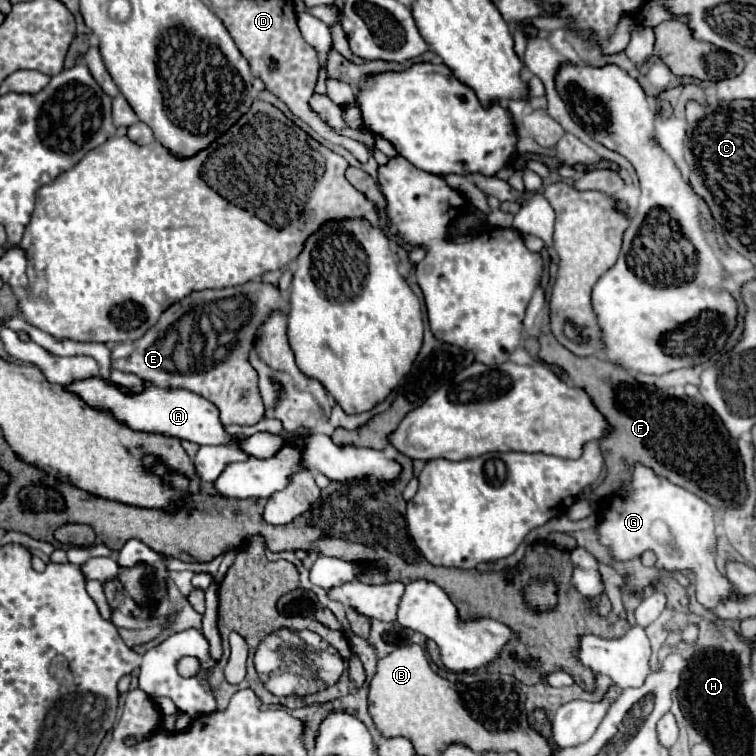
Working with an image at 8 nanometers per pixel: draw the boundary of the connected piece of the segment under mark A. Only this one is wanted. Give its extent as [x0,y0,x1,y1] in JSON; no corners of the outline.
[64,376,238,444]

